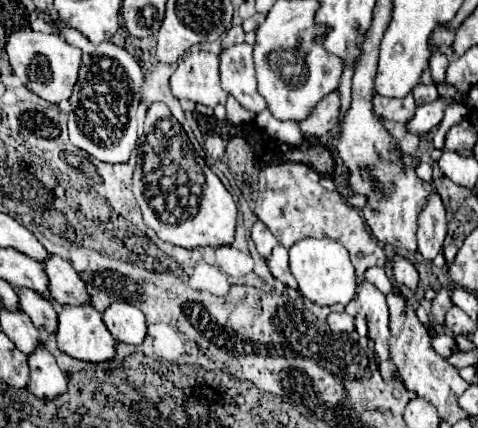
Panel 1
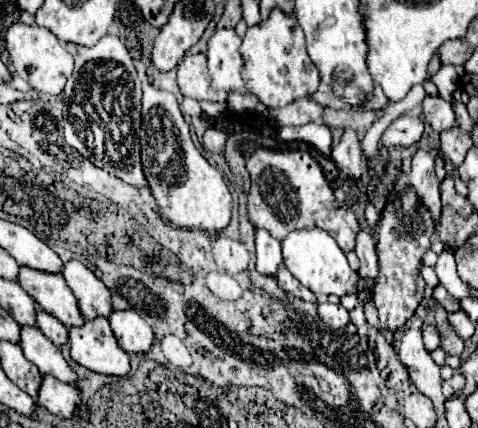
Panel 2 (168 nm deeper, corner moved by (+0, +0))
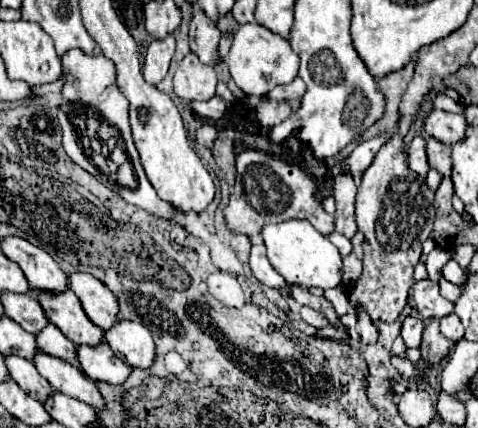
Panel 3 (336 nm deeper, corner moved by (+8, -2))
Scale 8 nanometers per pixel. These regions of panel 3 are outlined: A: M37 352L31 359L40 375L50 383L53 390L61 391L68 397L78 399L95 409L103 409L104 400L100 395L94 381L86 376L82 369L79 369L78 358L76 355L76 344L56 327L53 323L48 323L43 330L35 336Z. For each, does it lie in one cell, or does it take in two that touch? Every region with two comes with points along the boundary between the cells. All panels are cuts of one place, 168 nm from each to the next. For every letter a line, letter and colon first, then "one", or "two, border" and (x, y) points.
A: two, border (37, 350), (64, 358), (77, 365)

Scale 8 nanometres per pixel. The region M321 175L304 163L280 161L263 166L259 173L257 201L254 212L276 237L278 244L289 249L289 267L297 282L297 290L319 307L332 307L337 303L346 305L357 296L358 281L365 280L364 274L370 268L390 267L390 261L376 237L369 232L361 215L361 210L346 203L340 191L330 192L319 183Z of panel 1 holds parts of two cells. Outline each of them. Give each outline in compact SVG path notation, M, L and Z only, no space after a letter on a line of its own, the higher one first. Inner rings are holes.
M280 161L279 163L267 164L263 166L259 173L259 188L257 201L254 202L254 212L257 220L262 221L276 237L278 244L289 249L296 243L308 238L329 238L340 243L350 256L350 260L355 267L355 275L358 281L365 280L364 274L370 268L381 268L383 270L390 267L390 261L384 249L378 244L376 237L369 232L367 225L361 215L361 210L346 203L346 199L340 197L340 191L330 192L319 183L321 175L312 167L304 163L293 163Z
M308 238L296 241L289 250L289 267L297 282L297 290L319 307L332 307L337 303L346 305L357 296L357 275L348 251L329 238Z

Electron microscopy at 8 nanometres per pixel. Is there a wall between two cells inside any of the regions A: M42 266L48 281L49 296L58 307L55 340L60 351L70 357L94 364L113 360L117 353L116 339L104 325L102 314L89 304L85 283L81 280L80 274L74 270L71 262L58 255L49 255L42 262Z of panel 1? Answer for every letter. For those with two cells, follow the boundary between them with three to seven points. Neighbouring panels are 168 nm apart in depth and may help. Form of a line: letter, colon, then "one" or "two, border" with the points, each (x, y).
A: two, border (88, 303), (61, 304), (58, 307)

